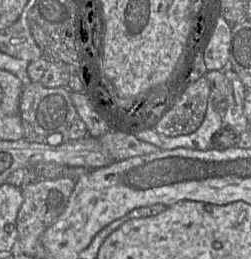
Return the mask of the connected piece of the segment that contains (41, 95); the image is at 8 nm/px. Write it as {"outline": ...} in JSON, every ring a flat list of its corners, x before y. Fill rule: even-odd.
{"outline":[[31,82,28,86,23,86,19,112,24,138,30,142,59,145,88,135,87,127,71,100,68,86,47,88,41,82]]}

